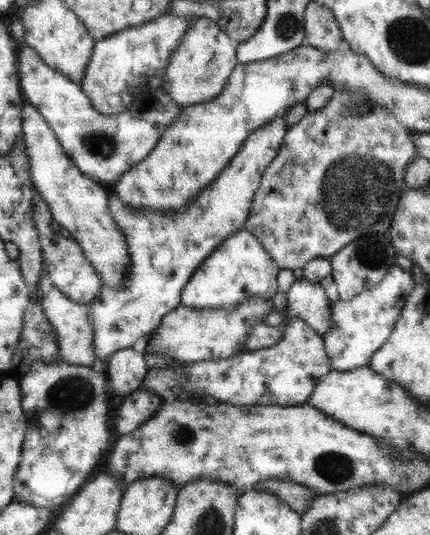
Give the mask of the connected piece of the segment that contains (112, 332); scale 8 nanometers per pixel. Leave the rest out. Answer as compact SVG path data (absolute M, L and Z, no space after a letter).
M281 117L257 127L226 167L190 203L176 211L128 207L114 192L110 195L108 211L123 235L129 266L118 287L101 283L98 295L87 304L93 331L92 349L98 361L106 362L110 354L130 348L138 337L156 329L161 317L179 305L182 287L200 262L227 235L243 229L262 172L276 155L286 131Z

